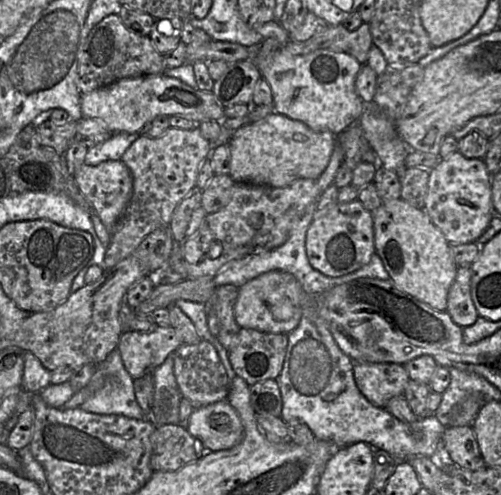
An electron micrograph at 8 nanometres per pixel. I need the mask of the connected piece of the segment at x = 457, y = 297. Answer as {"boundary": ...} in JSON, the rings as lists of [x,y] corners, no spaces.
{"boundary":[[[470,266],[457,267],[455,280],[448,292],[446,311],[462,328],[474,324],[479,317],[471,298]]]}

